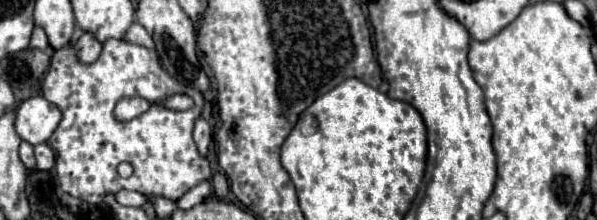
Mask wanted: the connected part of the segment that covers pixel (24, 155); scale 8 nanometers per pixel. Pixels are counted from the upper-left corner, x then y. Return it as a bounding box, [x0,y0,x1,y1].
[20,141,36,171]

